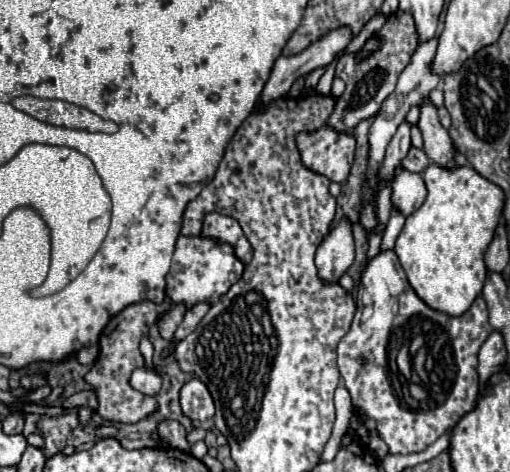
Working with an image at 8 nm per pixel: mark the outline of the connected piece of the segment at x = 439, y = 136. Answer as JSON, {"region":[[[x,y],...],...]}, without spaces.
{"region":[[[425,100],[421,104],[421,118],[419,118],[419,128],[423,132],[423,140],[425,140],[425,154],[429,156],[431,162],[439,164],[441,168],[457,168],[455,164],[455,154],[457,148],[449,136],[449,132],[441,126],[439,118],[437,118],[437,108]]]}

